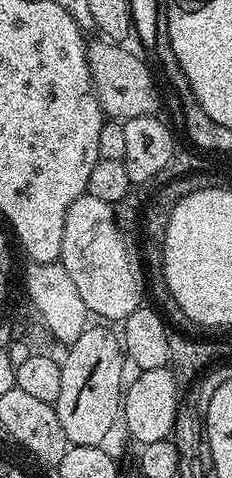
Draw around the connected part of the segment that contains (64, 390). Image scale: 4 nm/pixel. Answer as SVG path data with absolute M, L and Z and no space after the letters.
M88 325L84 332L74 342L67 344L65 355L60 359L62 369L62 385L55 401L55 409L58 413L58 422L66 432L69 444L73 447L78 445L90 445L99 447L105 441L104 438L112 431L112 426L118 423L122 415L122 392L126 387L124 379L124 367L126 368L126 356L121 340L112 331L104 327Z

